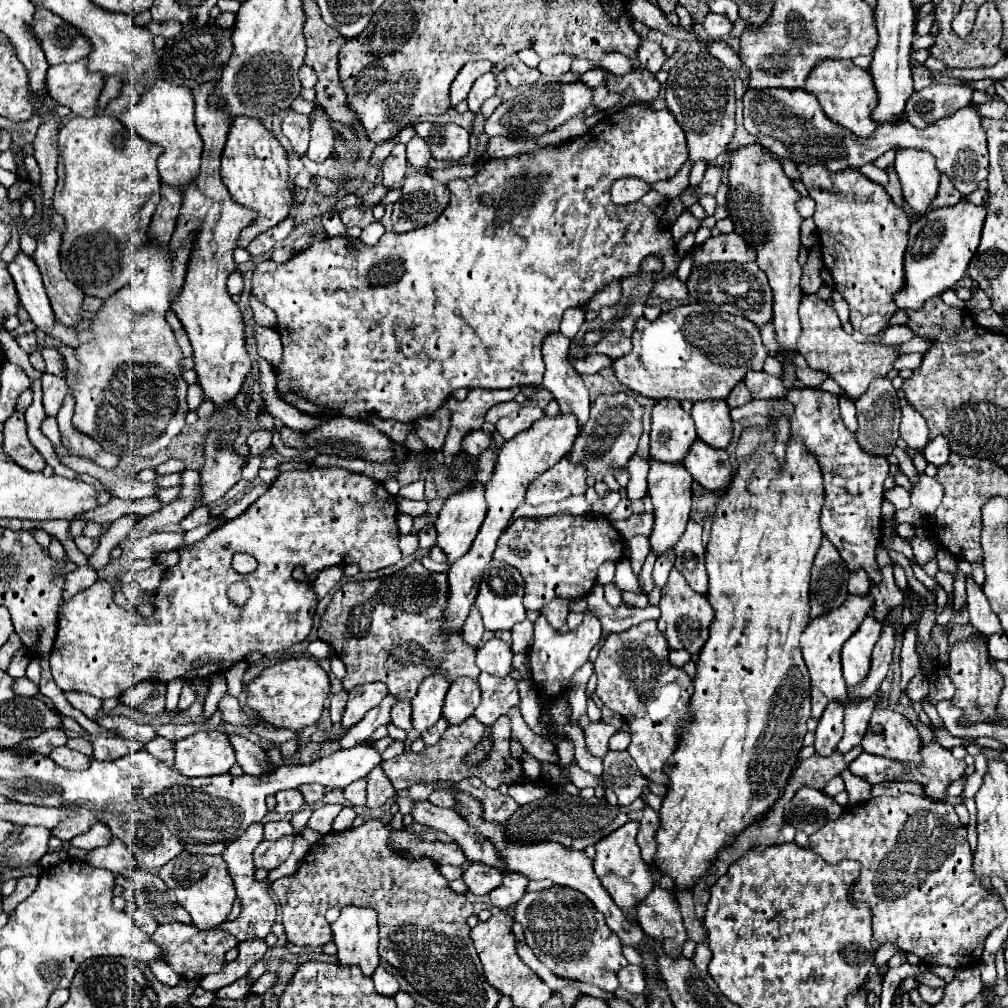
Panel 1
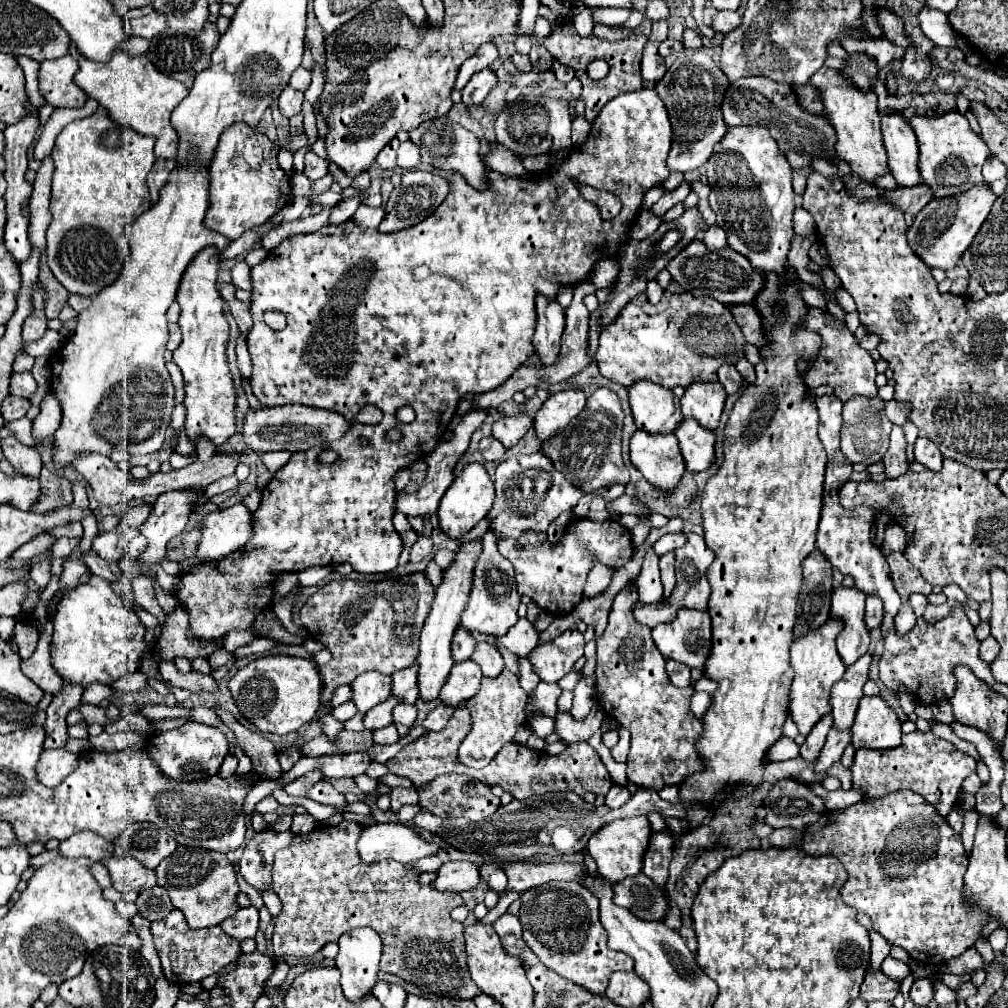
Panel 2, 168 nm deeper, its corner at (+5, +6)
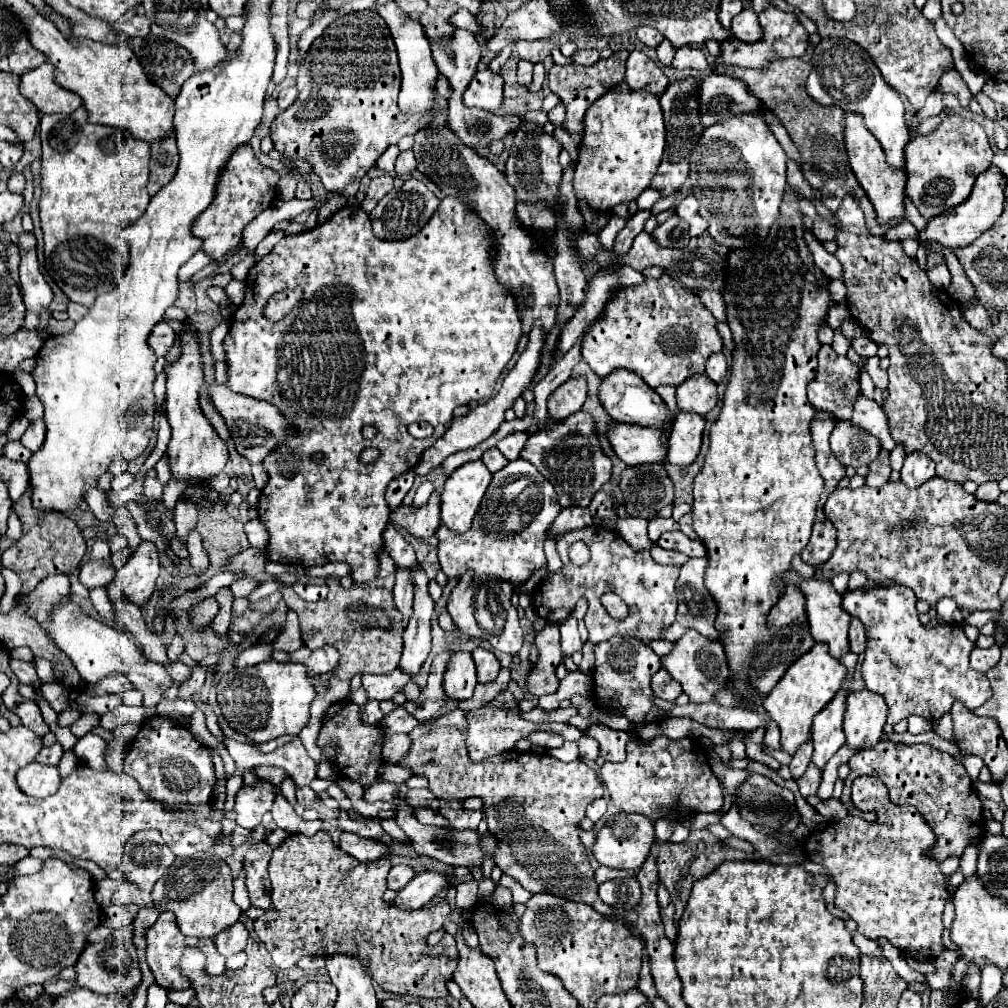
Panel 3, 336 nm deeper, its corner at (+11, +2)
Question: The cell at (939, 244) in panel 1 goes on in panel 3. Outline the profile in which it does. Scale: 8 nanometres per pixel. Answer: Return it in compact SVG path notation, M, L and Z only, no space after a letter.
M989 166L989 170L981 172L977 176L977 182L975 182L975 188L971 192L971 196L951 208L951 210L945 210L943 214L935 216L933 220L927 222L927 228L923 232L919 232L921 240L937 240L949 248L957 248L957 246L967 246L971 244L975 238L979 238L985 230L989 230L989 226L993 226L993 222L1001 216L1001 210L1003 210L1003 202L1005 202L1005 188L1007 188L1007 178L1005 174L997 168L997 166Z

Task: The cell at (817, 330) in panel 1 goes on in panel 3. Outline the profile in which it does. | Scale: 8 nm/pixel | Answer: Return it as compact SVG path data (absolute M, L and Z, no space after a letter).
M821 346L817 378L807 392L817 410L829 410L839 420L847 420L859 396L859 368L847 356L837 356L831 346Z

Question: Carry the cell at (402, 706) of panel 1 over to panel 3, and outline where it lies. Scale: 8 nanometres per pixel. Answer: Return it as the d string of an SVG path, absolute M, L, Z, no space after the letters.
M401 706L395 708L391 714L383 716L383 720L381 720L381 728L383 728L385 734L401 734L401 732L407 734L407 732L411 732L417 724L419 724L419 722L417 722L409 712L405 712Z

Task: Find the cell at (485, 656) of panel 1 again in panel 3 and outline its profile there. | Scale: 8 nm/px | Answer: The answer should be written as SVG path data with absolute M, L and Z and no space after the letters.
M475 648L473 650L473 660L477 664L477 680L483 684L483 682L491 682L497 678L499 670L501 670L501 664L499 660L495 658L493 652L485 650L485 648Z

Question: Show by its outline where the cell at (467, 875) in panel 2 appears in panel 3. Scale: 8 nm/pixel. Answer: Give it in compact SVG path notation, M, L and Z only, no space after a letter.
M419 872L397 892L391 904L405 910L417 910L433 896L437 896L443 888L447 888L447 878L441 872Z

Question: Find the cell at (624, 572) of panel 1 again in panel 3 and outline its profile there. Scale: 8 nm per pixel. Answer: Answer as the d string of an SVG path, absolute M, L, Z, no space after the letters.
M569 616L565 622L559 624L559 628L561 628L561 652L571 656L573 652L581 650L583 642L577 632L577 620L573 616Z

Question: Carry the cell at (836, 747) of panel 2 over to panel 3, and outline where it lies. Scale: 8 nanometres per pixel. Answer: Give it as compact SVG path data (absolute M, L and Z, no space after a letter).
M809 764L807 772L797 780L797 786L799 786L801 796L807 798L807 796L817 794L819 782L821 782L821 770L817 770L817 766L811 766L811 764Z

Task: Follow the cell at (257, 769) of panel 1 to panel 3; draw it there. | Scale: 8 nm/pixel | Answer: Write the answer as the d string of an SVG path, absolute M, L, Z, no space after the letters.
M163 696L157 704L157 712L163 716L189 716L195 710L195 702L191 698L167 698Z

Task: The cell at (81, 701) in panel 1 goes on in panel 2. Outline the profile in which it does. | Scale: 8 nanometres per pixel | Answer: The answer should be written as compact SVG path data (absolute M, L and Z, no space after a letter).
M47 620L41 636L39 636L39 644L37 650L33 652L33 656L25 662L21 662L21 670L27 678L31 678L43 692L55 696L61 692L63 688L63 678L59 678L59 674L55 674L55 670L51 668L49 662L49 644L51 644L51 636L53 636L53 622Z

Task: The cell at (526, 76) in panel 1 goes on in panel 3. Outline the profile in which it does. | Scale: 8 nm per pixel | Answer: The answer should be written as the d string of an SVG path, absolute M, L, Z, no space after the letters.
M527 60L519 62L517 80L519 80L519 86L523 86L523 88L531 86L531 80L533 80L533 62L527 62Z

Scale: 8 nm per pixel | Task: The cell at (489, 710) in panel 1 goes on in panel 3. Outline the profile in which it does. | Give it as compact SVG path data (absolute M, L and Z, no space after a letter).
M503 690L491 704L487 704L485 708L481 710L473 710L467 714L469 718L469 728L467 728L467 750L469 750L469 758L479 762L483 758L491 758L491 756L497 756L497 754L503 754L503 752L509 752L515 748L515 742L529 736L531 732L537 732L537 730L553 730L553 724L533 724L533 722L527 722L527 720L521 720L517 714L515 714L515 698L509 690Z

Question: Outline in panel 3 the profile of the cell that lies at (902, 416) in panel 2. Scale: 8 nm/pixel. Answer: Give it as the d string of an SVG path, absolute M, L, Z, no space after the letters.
M865 396L857 398L857 406L853 406L853 418L849 418L849 422L859 426L861 430L865 430L867 434L873 434L881 442L883 450L893 450L895 448L895 442L889 434L887 416L875 404L875 400L865 398Z

